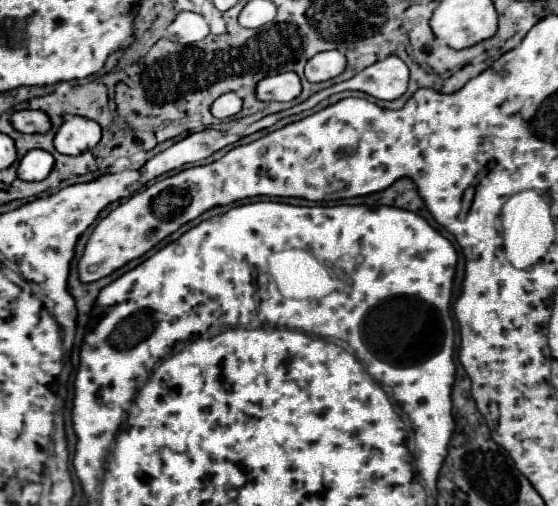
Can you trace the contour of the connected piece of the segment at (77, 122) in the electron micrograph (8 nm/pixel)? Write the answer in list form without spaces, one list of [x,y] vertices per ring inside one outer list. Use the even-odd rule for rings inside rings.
[[[72,117],[64,121],[54,137],[54,147],[64,155],[80,155],[92,149],[102,137],[102,129],[96,121],[86,117]]]

